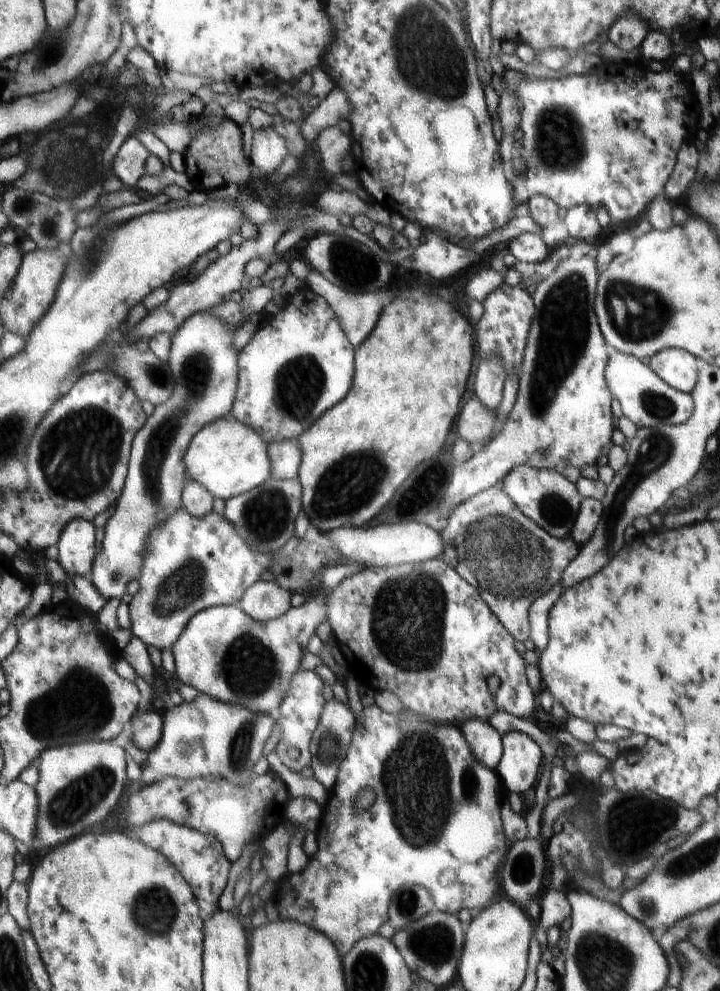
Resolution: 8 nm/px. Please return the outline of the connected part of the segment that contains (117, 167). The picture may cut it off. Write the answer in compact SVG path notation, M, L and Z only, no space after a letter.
M133 135L126 138L113 160L113 171L124 184L123 188L137 186L139 178L144 175L144 162L150 154Z

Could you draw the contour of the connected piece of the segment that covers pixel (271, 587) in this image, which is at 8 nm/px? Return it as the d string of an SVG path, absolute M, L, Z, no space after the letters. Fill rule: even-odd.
M262 577L244 595L239 606L250 618L267 622L282 617L290 608L290 592Z

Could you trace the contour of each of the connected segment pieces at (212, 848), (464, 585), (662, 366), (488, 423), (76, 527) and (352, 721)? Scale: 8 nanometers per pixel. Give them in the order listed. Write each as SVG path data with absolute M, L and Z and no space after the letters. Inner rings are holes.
M160 818L148 822L137 831L136 836L146 842L146 846L152 846L172 864L192 888L200 910L206 912L206 917L212 916L214 910L219 909L219 899L226 888L230 862L225 854L224 844L210 834L202 834L200 831L191 830L189 827L170 822Z
M439 559L428 560L428 562L408 564L403 563L400 566L370 566L370 568L364 568L362 572L356 572L356 574L350 574L346 576L336 588L333 588L325 594L326 602L328 602L328 624L332 628L333 638L335 639L337 649L339 649L346 660L345 668L360 684L376 684L376 688L384 688L388 692L392 692L394 696L398 696L404 708L412 710L415 714L424 716L426 720L430 722L436 722L436 724L454 724L459 726L466 721L470 721L472 718L480 718L480 720L487 720L498 710L494 709L494 706L508 712L519 719L529 718L537 711L536 694L532 691L532 688L528 685L525 674L525 662L523 658L518 654L514 646L514 638L504 629L504 626L496 618L496 614L490 610L490 606L482 600L482 596L478 594L474 589L454 568L451 568L448 564L445 564ZM426 662L432 662L430 668L426 668ZM422 674L430 680L428 682L428 692L426 692L426 682L420 682Z
M674 347L663 349L646 360L654 374L670 388L684 394L692 392L698 382L700 361L694 354Z
M478 398L468 400L459 417L456 432L458 432L460 439L465 440L470 445L482 444L495 432L497 413L488 410Z
M74 518L61 531L57 561L71 578L76 573L82 577L91 575L95 558L95 534L94 522L84 518Z
M336 698L325 702L325 709L322 710L321 719L317 725L317 731L310 742L309 750L312 755L312 770L318 782L324 784L326 790L331 791L337 783L341 766L349 754L350 745L353 742L353 734L357 730L357 718L350 706L345 705Z

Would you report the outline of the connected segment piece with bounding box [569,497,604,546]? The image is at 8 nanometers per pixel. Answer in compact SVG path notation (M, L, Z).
M591 497L581 498L580 511L569 535L576 544L586 545L586 542L592 538L598 522L604 514L603 509L604 506L600 500Z

